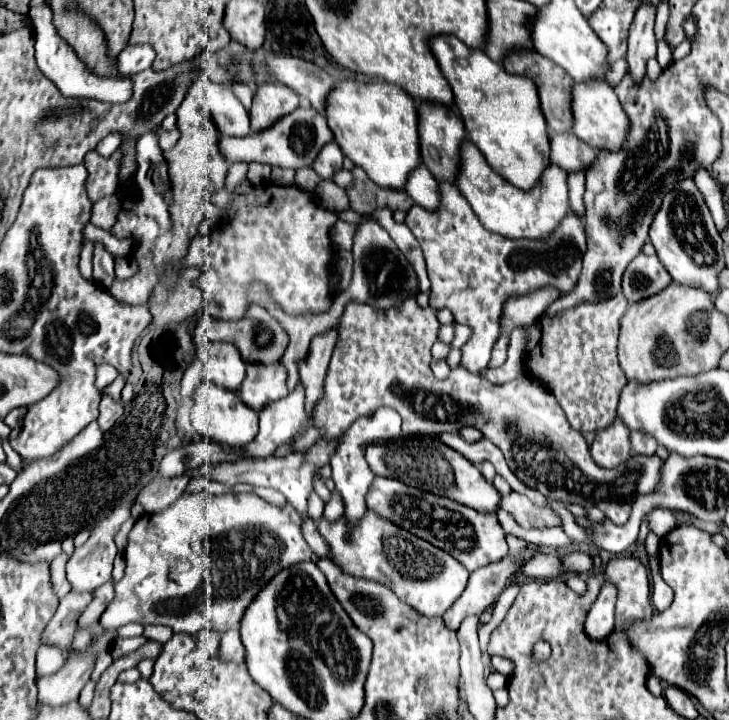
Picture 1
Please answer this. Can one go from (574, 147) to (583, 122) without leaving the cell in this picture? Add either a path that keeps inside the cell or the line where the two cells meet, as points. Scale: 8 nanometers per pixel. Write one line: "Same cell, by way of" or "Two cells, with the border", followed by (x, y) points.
Two cells, with the border (572, 131), (578, 138), (581, 138), (584, 142), (586, 142), (588, 146), (591, 146), (592, 148), (595, 148), (598, 151)

